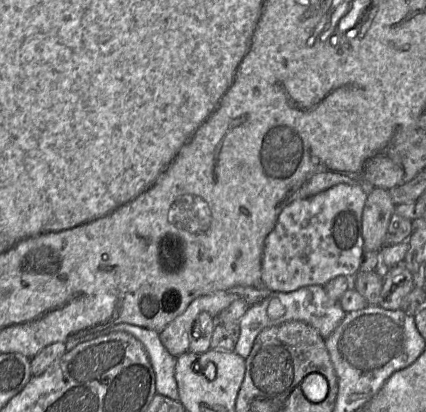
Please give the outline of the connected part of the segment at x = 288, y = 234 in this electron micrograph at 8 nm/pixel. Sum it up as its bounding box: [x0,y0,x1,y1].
[261,183,367,293]

